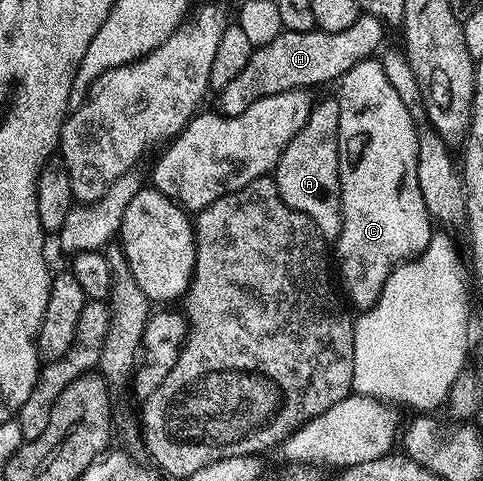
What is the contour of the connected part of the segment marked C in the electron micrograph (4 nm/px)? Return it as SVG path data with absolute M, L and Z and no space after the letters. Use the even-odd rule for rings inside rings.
M369 59L350 67L350 71L346 71L346 75L340 78L338 88L338 175L342 231L334 242L334 261L338 266L338 281L347 304L353 310L363 311L369 309L382 295L382 287L397 265L426 251L434 232L434 220L427 211L418 185L417 128L410 111L394 91L393 84L386 79L382 61Z

